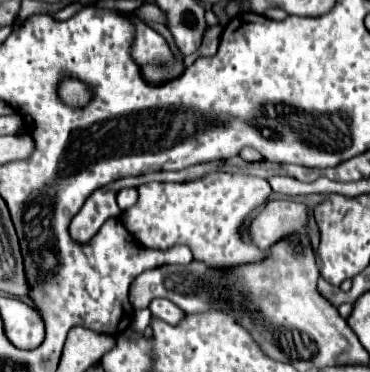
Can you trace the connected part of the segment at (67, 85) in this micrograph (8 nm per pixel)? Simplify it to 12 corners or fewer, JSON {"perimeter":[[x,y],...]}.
{"perimeter":[[63,80],[59,96],[69,106],[85,106],[89,90],[79,80]]}

